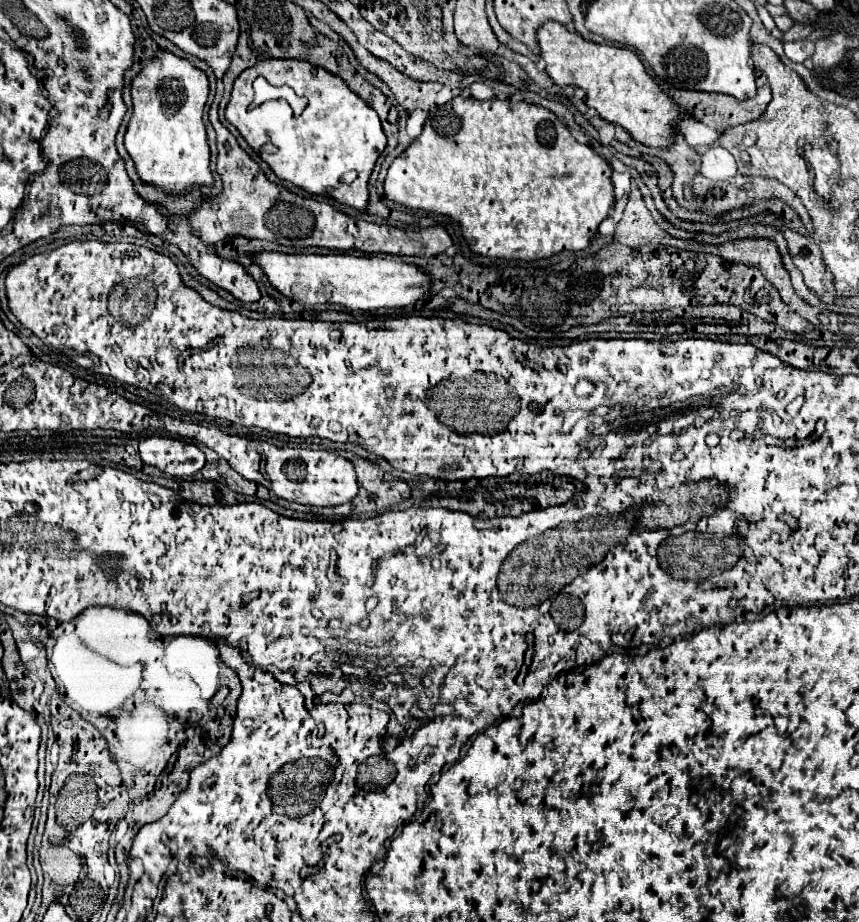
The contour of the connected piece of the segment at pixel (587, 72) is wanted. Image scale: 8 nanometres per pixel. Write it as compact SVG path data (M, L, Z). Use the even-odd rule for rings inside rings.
M544 22L538 30L540 58L546 64L546 74L558 86L578 86L586 90L586 104L594 108L604 120L624 126L632 138L648 146L670 146L676 134L674 120L684 116L684 110L666 96L658 84L646 74L644 64L630 48L596 44L584 40L578 32L570 32L560 22Z

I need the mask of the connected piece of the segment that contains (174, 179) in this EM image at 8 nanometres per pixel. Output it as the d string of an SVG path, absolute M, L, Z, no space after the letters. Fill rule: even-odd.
M160 48L156 58L144 62L144 68L132 80L130 92L132 92L132 102L134 102L134 114L124 136L124 146L128 154L132 156L140 178L168 192L184 192L192 184L212 184L210 152L208 152L208 142L206 142L206 128L202 124L202 110L208 98L206 74L198 70L190 60L180 58Z

